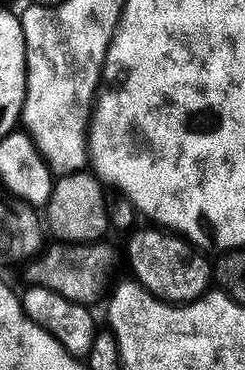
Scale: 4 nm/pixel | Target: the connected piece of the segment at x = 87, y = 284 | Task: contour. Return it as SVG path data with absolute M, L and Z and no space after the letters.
M104 241L79 245L53 242L51 244L53 247L45 246L40 254L27 264L27 282L33 287L54 289L54 293L75 303L92 305L100 294L103 296L109 290L110 284L113 282L112 270L116 267L116 255L106 244L107 242Z

